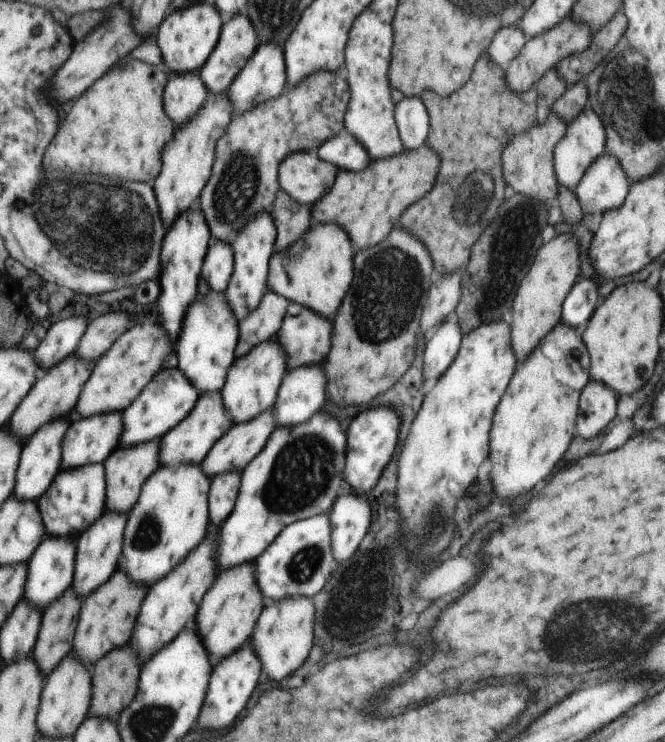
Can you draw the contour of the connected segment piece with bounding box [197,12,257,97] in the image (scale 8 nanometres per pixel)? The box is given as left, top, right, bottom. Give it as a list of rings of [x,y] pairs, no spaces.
[[[245,12],[223,20],[218,43],[205,65],[197,73],[209,97],[219,97],[229,89],[240,73],[239,70],[243,70],[243,64],[247,62],[247,58],[253,54],[255,46],[257,46],[257,38],[251,24],[245,18]]]

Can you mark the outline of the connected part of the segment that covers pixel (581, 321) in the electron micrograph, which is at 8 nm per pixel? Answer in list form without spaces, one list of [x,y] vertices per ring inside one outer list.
[[[583,278],[583,282],[579,281],[574,288],[567,294],[566,300],[562,304],[562,318],[564,324],[573,326],[575,332],[579,332],[581,328],[585,328],[589,316],[595,310],[597,304],[597,292],[593,282],[589,282],[591,278]]]

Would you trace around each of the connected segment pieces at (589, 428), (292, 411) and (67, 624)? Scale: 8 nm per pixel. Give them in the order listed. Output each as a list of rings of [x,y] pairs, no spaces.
[[[593,382],[582,390],[578,410],[578,435],[583,440],[595,438],[615,416],[615,396],[610,387]]]
[[[319,365],[288,371],[275,402],[275,427],[291,429],[313,417],[325,404],[323,384],[325,374]]]
[[[72,586],[70,588],[42,614],[39,638],[31,652],[39,668],[43,670],[45,679],[74,650],[76,629],[80,622],[81,598]]]

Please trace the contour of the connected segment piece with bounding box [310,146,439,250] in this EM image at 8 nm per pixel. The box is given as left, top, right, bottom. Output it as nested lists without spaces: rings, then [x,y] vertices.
[[[421,146],[399,156],[370,160],[369,166],[357,174],[337,170],[331,189],[310,205],[311,219],[319,225],[337,224],[341,230],[347,230],[347,238],[351,238],[359,250],[369,248],[391,232],[407,206],[431,190],[437,162],[437,156]]]

